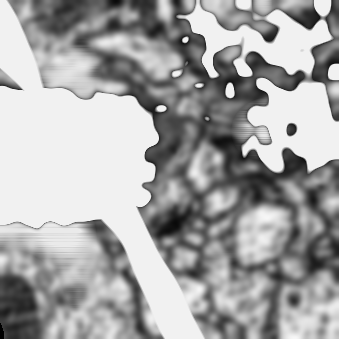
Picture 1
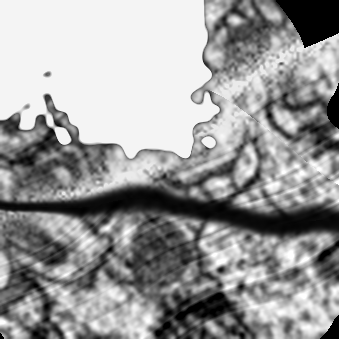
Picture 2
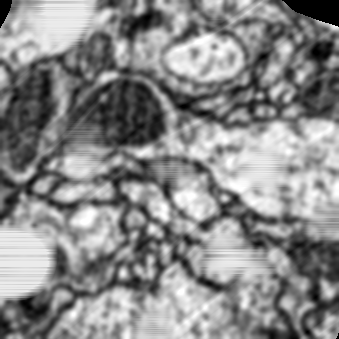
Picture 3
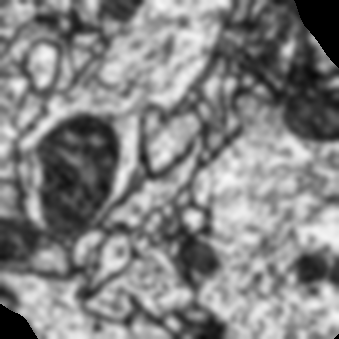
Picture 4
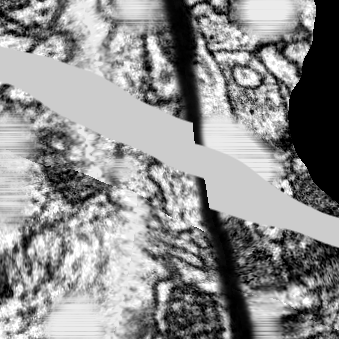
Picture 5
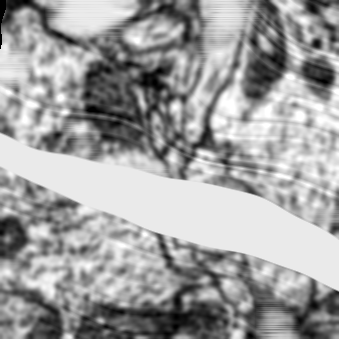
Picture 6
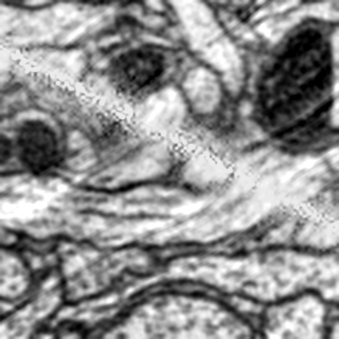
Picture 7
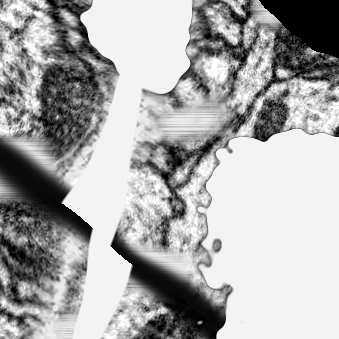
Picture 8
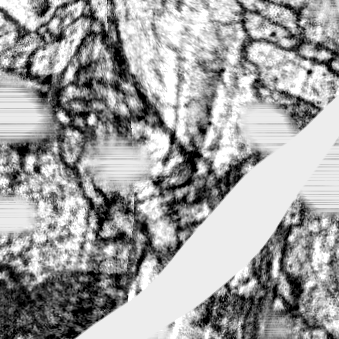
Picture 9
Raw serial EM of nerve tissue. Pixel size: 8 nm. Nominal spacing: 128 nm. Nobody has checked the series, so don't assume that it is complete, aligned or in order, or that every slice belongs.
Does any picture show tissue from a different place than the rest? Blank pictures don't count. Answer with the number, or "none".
7

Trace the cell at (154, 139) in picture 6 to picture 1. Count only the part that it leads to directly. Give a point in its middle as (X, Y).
(123, 262)

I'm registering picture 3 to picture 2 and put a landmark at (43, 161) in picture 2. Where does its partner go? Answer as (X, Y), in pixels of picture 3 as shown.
(155, 92)

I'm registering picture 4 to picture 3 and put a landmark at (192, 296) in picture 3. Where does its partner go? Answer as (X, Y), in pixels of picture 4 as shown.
(239, 162)

